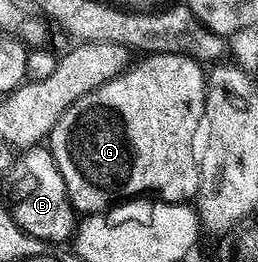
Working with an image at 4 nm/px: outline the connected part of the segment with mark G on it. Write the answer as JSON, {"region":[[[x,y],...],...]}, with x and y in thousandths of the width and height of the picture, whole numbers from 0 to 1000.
{"region":[[[643,195],[574,202],[531,225],[543,229],[527,244],[516,237],[508,252],[446,286],[438,302],[380,324],[380,340],[333,355],[314,378],[287,385],[287,401],[260,408],[240,431],[240,447],[225,447],[198,515],[178,534],[209,615],[225,630],[225,660],[240,660],[240,691],[256,691],[264,760],[314,824],[384,821],[469,767],[492,767],[516,752],[558,752],[578,737],[612,737],[616,756],[643,775],[729,775],[756,763],[767,737],[767,660],[775,649],[760,626],[744,542],[752,538],[752,492],[767,492],[767,462],[783,447],[783,416],[791,412],[795,260],[756,225],[736,221],[733,210],[694,210]]]}

